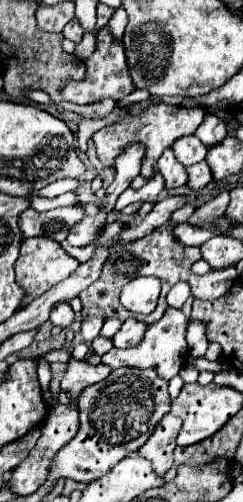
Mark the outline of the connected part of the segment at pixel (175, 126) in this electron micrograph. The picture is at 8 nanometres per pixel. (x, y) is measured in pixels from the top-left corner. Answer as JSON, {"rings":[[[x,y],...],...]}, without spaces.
{"rings":[[[159,103],[159,105],[149,105],[145,107],[139,115],[131,115],[129,113],[129,107],[121,109],[121,115],[119,119],[109,125],[109,127],[103,127],[99,129],[95,135],[93,135],[93,143],[95,143],[95,151],[97,151],[97,157],[99,161],[105,165],[105,167],[115,167],[115,159],[117,155],[131,143],[141,143],[145,147],[145,157],[143,157],[143,163],[141,163],[141,177],[149,179],[153,175],[153,165],[157,163],[157,159],[161,157],[161,153],[171,147],[179,137],[183,135],[193,135],[195,129],[201,125],[205,113],[203,109],[183,109],[183,107],[177,107],[177,105],[165,105],[165,103]]]}

